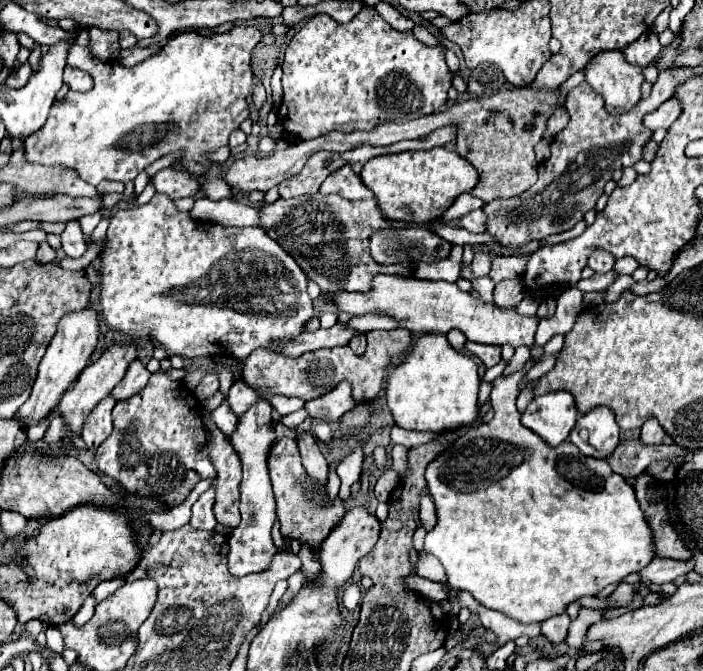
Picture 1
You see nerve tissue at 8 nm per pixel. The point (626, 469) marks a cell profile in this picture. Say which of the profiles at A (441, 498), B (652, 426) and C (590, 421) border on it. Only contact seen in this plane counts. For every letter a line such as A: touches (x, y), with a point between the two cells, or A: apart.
A: touches (615, 471)
B: touches (654, 444)
C: touches (614, 448)

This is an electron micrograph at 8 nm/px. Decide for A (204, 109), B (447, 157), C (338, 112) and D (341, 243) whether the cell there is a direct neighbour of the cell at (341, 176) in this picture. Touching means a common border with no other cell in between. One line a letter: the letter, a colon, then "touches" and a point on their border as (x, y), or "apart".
A: apart
B: touches (366, 186)
C: apart
D: touches (344, 197)

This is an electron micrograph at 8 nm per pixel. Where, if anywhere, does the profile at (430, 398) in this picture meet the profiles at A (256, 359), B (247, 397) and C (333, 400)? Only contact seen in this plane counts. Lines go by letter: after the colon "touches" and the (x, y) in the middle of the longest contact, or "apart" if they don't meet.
A: touches (386, 374)
B: apart
C: apart

